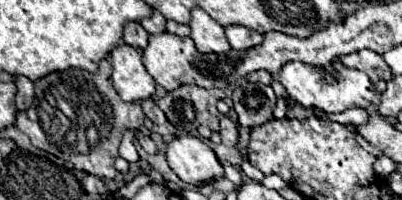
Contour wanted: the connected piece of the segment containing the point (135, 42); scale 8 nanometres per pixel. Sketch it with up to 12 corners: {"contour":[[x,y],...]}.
{"contour":[[141,23],[125,25],[127,45],[145,49],[149,33]]}

